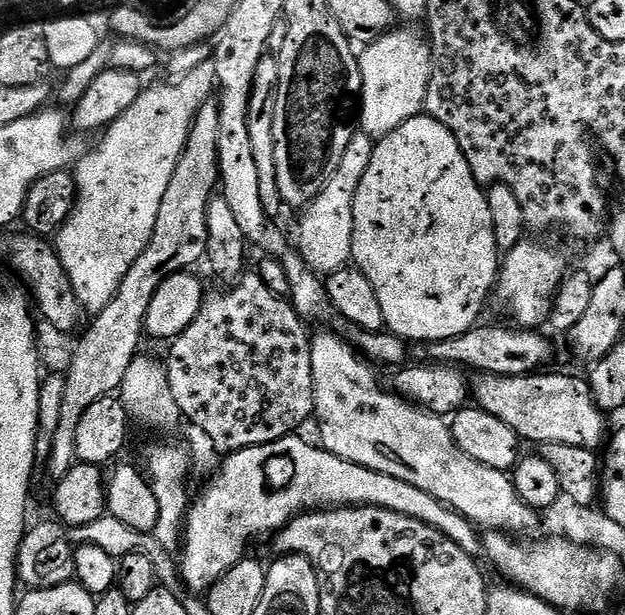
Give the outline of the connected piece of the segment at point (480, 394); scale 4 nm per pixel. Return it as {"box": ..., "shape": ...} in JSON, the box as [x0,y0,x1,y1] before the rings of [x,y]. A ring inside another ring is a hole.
{"box":[474,371,609,450],"shape":[[[537,371],[527,377],[481,373],[474,381],[475,404],[502,419],[502,423],[509,425],[525,442],[536,441],[537,446],[570,443],[570,447],[599,450],[605,444],[609,429],[587,380],[583,376],[567,377],[564,373],[544,372],[548,371]]]}

